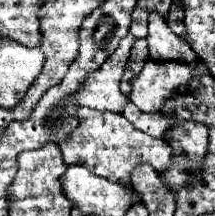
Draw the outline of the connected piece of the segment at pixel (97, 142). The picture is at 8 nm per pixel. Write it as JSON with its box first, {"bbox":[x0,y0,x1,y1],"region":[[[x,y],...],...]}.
{"bbox":[59,107,171,183],"region":[[[87,107],[77,109],[79,125],[69,135],[67,141],[61,141],[59,149],[67,165],[85,165],[97,177],[109,181],[131,183],[131,173],[139,163],[151,163],[157,173],[165,173],[171,165],[171,149],[163,139],[145,135],[137,131],[123,115],[111,111],[95,111]]]}

